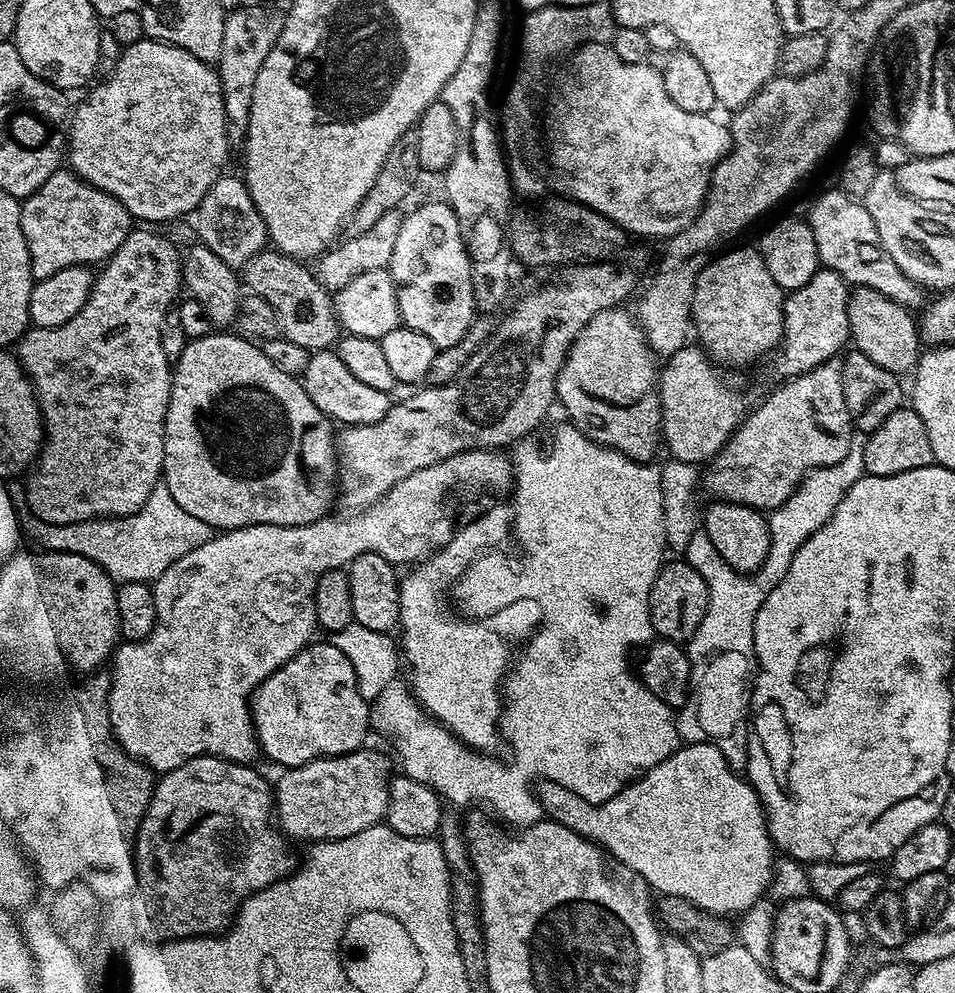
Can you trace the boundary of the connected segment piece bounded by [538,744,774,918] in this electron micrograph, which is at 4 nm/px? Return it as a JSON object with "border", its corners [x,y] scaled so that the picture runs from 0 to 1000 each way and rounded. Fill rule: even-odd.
{"border":[[[716,749],[709,753],[706,759],[702,759],[702,763],[689,767],[689,771],[685,771],[680,777],[674,778],[669,785],[663,785],[647,800],[643,800],[643,804],[631,808],[621,808],[609,804],[605,800],[601,800],[601,796],[597,796],[594,789],[585,785],[566,784],[564,790],[563,805],[570,813],[573,825],[581,826],[582,829],[601,836],[606,842],[613,842],[616,846],[628,851],[644,866],[660,872],[660,876],[667,878],[676,887],[680,894],[688,899],[696,902],[718,904],[723,908],[730,910],[735,916],[747,918],[750,922],[762,924],[765,923],[765,918],[778,920],[784,914],[797,909],[799,902],[796,901],[803,896],[804,890],[806,894],[809,889],[810,865],[808,866],[808,858],[810,859],[810,851],[808,843],[804,840],[804,823],[800,817],[800,811],[796,809],[796,801],[792,799],[792,795],[783,789],[782,784],[778,780],[773,779],[772,774],[762,768],[762,764],[758,762],[756,755],[752,755],[752,751],[747,749]]]}

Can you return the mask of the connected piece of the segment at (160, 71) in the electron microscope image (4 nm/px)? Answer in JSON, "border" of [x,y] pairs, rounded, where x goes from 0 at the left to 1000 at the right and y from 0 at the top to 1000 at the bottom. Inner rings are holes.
{"border":[[[150,39],[133,45],[127,51],[121,60],[119,70],[104,82],[106,85],[85,103],[79,106],[74,114],[75,126],[69,132],[69,165],[74,172],[90,185],[96,185],[103,191],[115,195],[131,209],[135,218],[143,223],[156,222],[156,227],[168,228],[171,222],[184,222],[187,218],[204,215],[205,209],[212,203],[216,191],[224,187],[224,183],[230,177],[236,176],[235,164],[239,161],[239,149],[241,142],[238,135],[237,111],[232,99],[232,87],[230,86],[229,72],[223,65],[213,64],[210,60],[203,58],[201,54],[190,48],[183,48],[181,44],[171,44],[168,40]]]}

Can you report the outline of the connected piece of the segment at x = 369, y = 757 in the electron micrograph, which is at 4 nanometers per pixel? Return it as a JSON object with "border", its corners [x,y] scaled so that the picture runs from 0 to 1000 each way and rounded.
{"border":[[[385,752],[364,757],[361,761],[337,761],[334,765],[326,765],[311,773],[303,773],[293,787],[288,787],[287,822],[292,833],[303,843],[311,842],[314,846],[323,846],[321,848],[357,846],[403,825],[406,816],[406,791],[413,774],[406,770],[406,765],[400,758]]]}

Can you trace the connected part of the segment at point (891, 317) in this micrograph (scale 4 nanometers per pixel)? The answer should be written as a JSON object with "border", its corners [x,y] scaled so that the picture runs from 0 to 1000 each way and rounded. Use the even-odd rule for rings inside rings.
{"border":[[[896,290],[889,299],[888,319],[892,332],[890,342],[895,353],[907,356],[911,365],[919,365],[924,373],[932,373],[936,378],[946,380],[947,375],[954,376],[963,366],[965,343],[961,322],[952,311],[917,292]]]}

